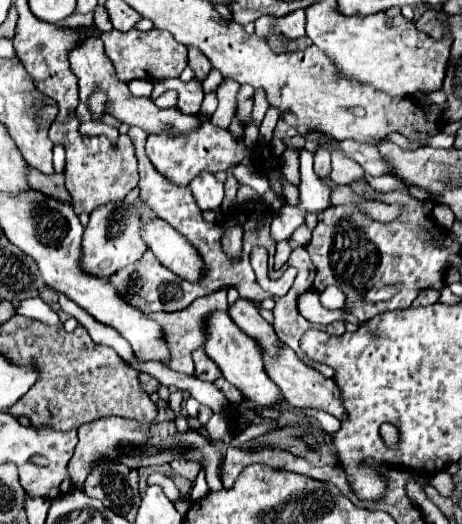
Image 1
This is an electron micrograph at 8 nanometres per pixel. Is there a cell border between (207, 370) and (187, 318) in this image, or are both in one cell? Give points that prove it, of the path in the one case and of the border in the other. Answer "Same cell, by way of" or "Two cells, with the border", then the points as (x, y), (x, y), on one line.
Two cells, with the border (194, 372), (194, 360), (192, 357), (192, 353), (196, 349), (203, 347)

